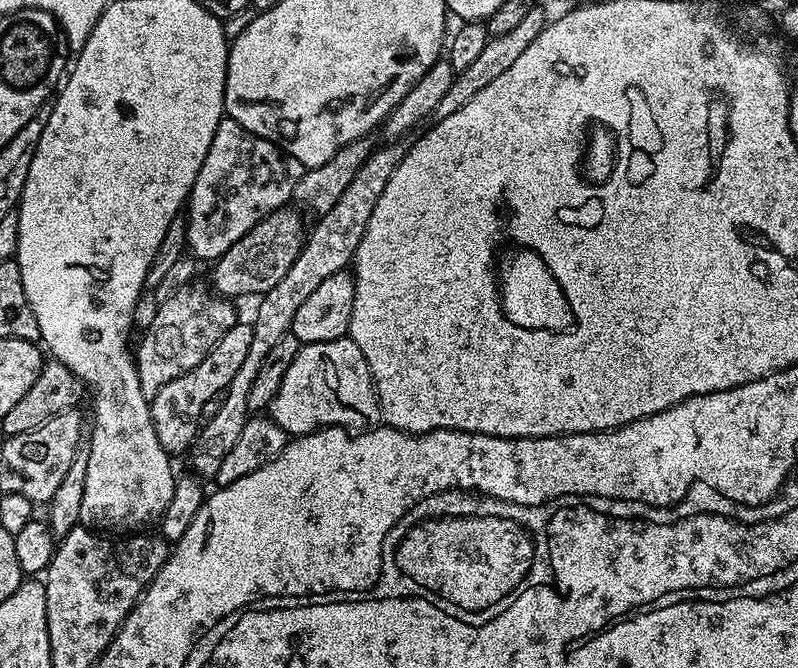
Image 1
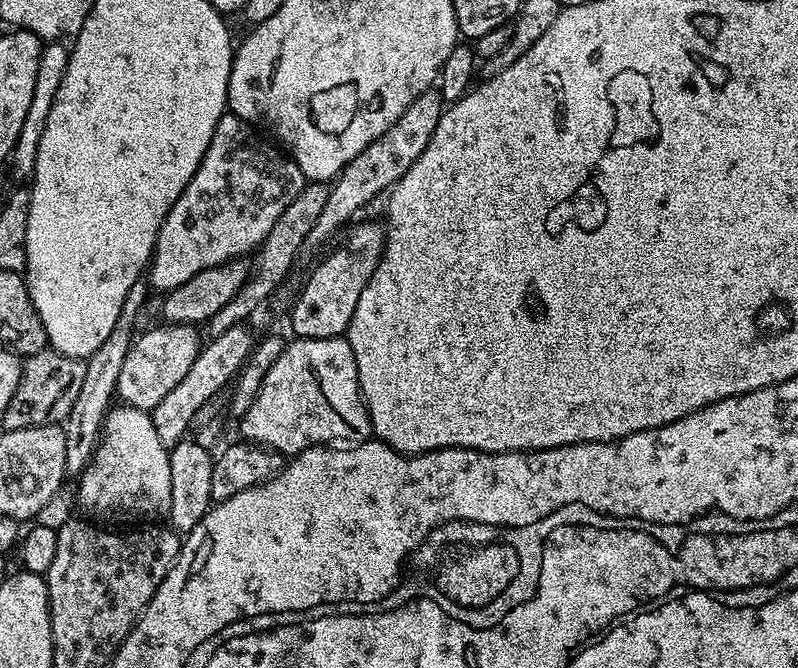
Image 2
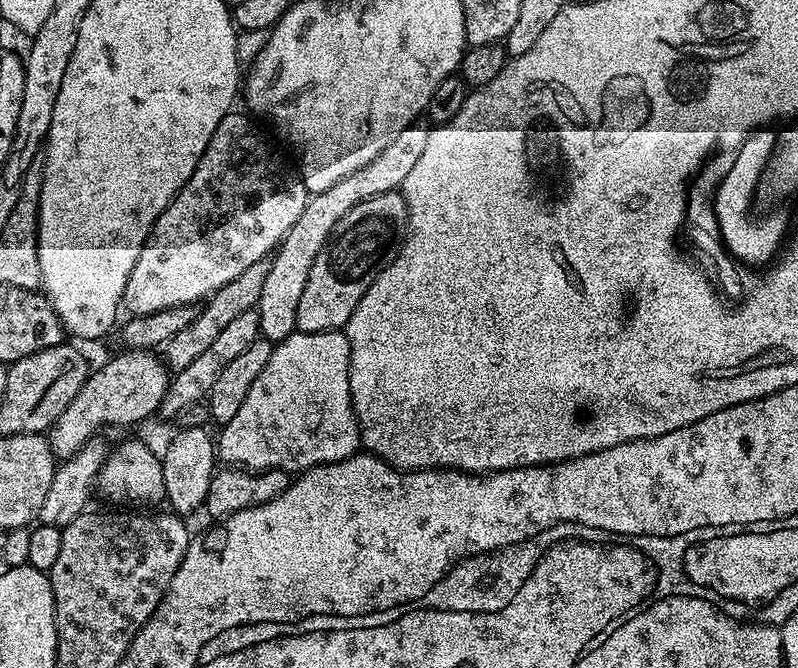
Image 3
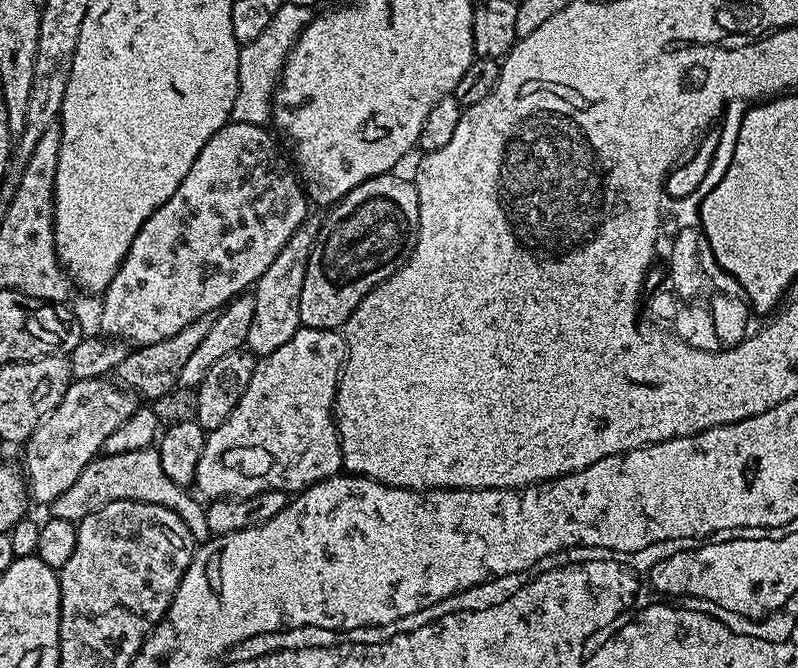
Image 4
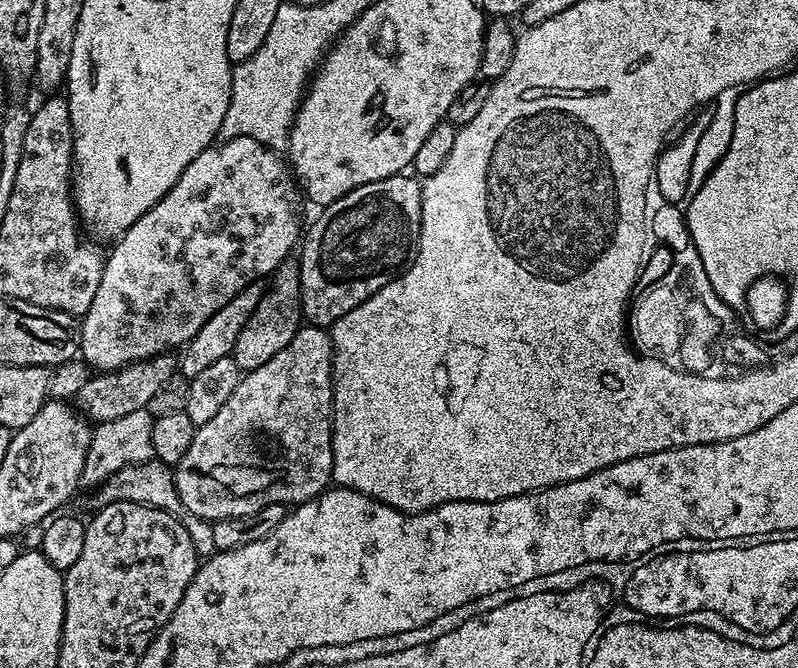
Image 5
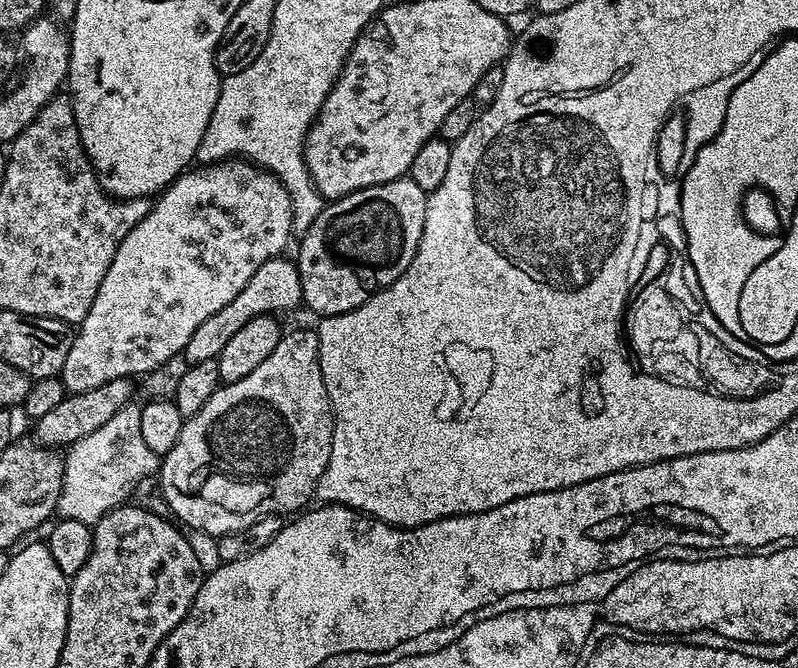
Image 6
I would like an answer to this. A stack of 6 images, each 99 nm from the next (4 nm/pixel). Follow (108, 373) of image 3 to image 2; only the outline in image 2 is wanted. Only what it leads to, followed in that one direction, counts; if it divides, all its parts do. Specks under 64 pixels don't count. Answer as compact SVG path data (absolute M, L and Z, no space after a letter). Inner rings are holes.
M167 322L161 325L161 328L152 328L149 332L141 331L133 339L132 349L126 354L126 362L122 362L122 374L118 374L117 397L125 405L141 408L147 413L151 413L162 398L182 382L202 347L202 339L196 333L199 331L193 325Z

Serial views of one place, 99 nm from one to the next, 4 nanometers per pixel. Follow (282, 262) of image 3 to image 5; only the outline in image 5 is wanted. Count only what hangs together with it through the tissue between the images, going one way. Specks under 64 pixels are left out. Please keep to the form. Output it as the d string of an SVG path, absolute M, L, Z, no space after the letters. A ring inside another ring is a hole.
M289 258L272 273L270 283L264 289L264 296L258 302L254 314L242 326L242 334L238 334L238 342L234 342L231 356L238 362L241 373L253 372L262 366L262 362L270 362L290 338L302 327L300 310L300 266L295 259Z

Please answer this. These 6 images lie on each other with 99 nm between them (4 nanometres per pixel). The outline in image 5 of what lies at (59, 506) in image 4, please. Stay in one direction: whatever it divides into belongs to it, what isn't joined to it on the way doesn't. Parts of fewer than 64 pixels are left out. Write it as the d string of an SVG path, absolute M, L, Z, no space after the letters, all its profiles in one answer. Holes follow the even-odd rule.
M150 459L146 463L136 464L134 467L123 467L116 474L111 475L102 485L93 491L89 496L91 511L99 511L106 505L113 505L114 502L134 502L135 504L150 505L151 508L162 509L175 517L181 517L187 533L195 543L197 555L202 558L211 556L215 551L214 532L211 521L198 518L196 515L183 513L181 499L178 498L175 473L173 469L158 459Z

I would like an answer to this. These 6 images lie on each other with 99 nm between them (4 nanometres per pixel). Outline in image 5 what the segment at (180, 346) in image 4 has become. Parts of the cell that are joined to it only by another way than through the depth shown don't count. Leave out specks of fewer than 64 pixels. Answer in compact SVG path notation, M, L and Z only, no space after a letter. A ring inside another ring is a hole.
M172 354L135 360L133 364L115 368L112 372L89 375L86 386L82 386L82 390L78 390L74 397L74 404L89 421L96 424L114 422L114 418L122 418L125 414L134 414L134 410L147 408L150 398L154 398L154 394L158 394L158 390L162 390L162 386L166 386L166 382L170 382L177 372L178 360Z

